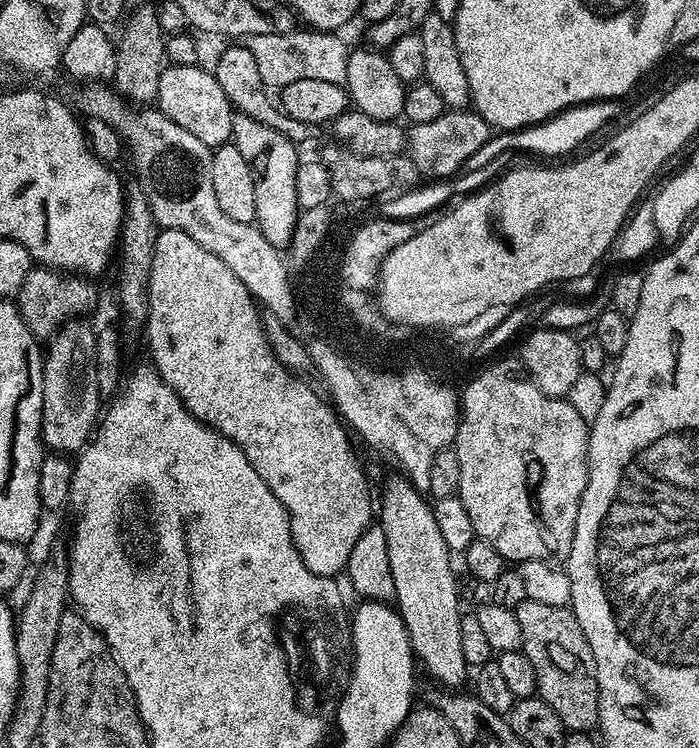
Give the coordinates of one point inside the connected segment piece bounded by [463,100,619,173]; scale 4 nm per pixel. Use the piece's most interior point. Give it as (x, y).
(564, 132)

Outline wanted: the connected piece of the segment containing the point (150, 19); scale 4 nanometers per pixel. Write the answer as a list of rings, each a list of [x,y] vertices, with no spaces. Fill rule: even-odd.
[[[155,3],[138,5],[133,10],[132,17],[128,16],[123,21],[124,33],[121,34],[120,40],[118,36],[115,41],[116,69],[112,75],[114,88],[125,101],[133,105],[148,106],[155,101],[158,94],[158,78],[162,78],[166,67],[166,35],[159,25],[157,9]]]

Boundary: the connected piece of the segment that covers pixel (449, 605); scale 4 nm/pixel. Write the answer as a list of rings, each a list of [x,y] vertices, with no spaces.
[[[395,474],[384,484],[384,497],[379,497],[378,500],[378,526],[386,534],[386,550],[390,550],[390,572],[394,578],[394,590],[396,591],[394,597],[395,607],[398,609],[400,616],[404,620],[404,625],[408,631],[408,637],[412,643],[412,651],[419,663],[422,665],[423,671],[424,668],[433,676],[435,683],[437,685],[443,686],[448,690],[456,690],[461,687],[460,684],[464,679],[469,679],[470,676],[470,665],[466,662],[466,654],[462,654],[462,641],[461,641],[461,631],[462,626],[460,625],[460,618],[462,615],[462,609],[460,609],[460,592],[456,589],[456,576],[452,573],[452,560],[454,560],[453,553],[449,552],[448,544],[442,542],[442,534],[438,531],[438,526],[441,521],[438,517],[432,513],[432,508],[427,504],[424,499],[426,499],[425,493],[420,492],[414,487],[411,482],[408,481],[403,475]]]

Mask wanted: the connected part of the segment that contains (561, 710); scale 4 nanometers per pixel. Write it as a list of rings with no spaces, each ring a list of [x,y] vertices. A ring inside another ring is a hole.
[[[524,599],[514,611],[518,626],[522,626],[522,651],[534,665],[534,674],[538,674],[536,690],[540,699],[562,718],[562,726],[568,732],[592,732],[600,723],[596,663],[590,642],[586,642],[586,634],[582,634],[571,607],[546,606],[546,602]]]

